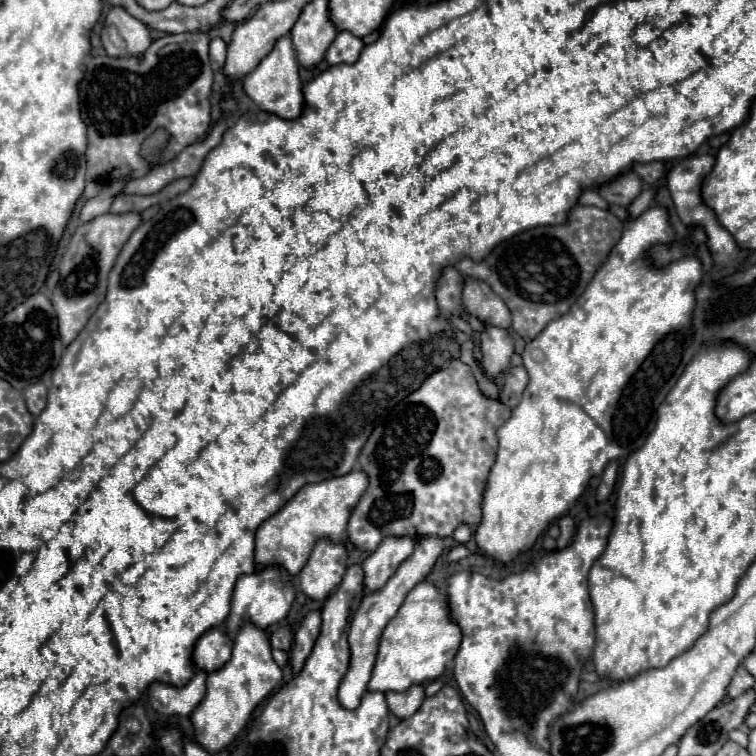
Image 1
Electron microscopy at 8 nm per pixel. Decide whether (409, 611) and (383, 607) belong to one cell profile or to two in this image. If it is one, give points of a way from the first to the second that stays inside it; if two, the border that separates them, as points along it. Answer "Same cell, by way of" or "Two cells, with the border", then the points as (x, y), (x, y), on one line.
Two cells, with the border (369, 686), (379, 643), (386, 624), (398, 613), (410, 590), (416, 584), (425, 580)

